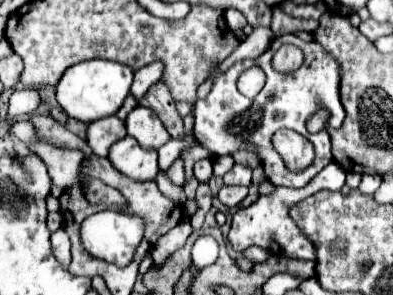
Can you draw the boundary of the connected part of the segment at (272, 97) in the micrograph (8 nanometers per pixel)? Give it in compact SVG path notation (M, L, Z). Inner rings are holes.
M295 34L275 36L271 46L259 58L237 62L225 74L219 74L215 78L215 84L213 84L213 90L209 92L209 96L205 100L197 100L197 104L195 104L195 110L193 110L193 114L195 114L193 136L203 148L207 148L215 156L227 156L227 154L233 154L237 150L251 150L251 152L255 152L261 158L265 176L275 186L301 188L333 160L327 128L319 130L317 134L311 134L305 128L307 120L319 108L329 112L327 128L339 128L343 124L345 110L341 108L341 100L339 100L339 70L337 70L337 62L333 62L333 58L329 54L323 54L323 50L321 50L321 46L317 46L317 42L303 42ZM283 44L295 44L297 48L303 50L303 56L305 56L305 62L301 64L301 68L297 68L295 72L289 72L289 74L281 74L281 72L273 70L273 66L271 66L273 54ZM255 66L259 66L265 72L267 80L265 80L263 90L255 98L245 98L237 90L237 78L239 78L239 74L243 70L249 70L249 68L255 68ZM279 128L291 128L291 130L303 134L313 144L315 158L301 172L291 172L289 174L289 168L285 166L285 162L281 158L273 158L271 136Z

